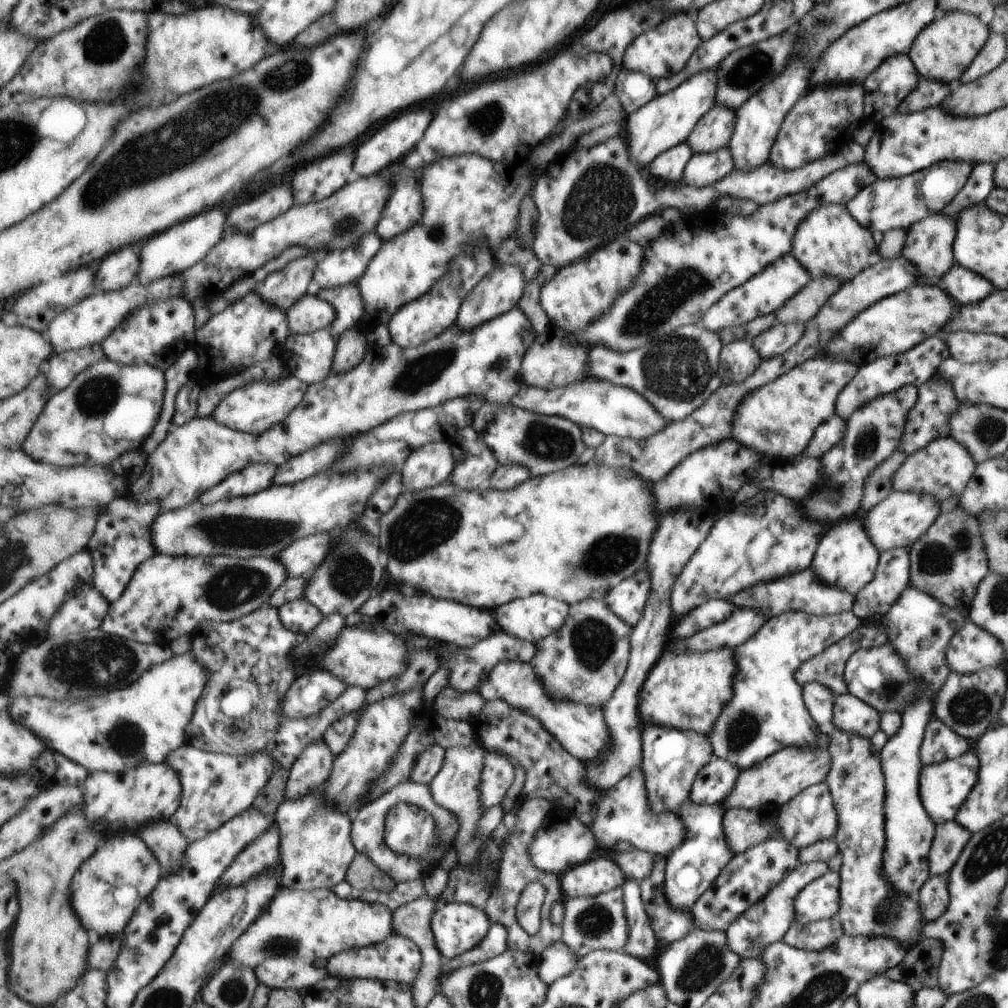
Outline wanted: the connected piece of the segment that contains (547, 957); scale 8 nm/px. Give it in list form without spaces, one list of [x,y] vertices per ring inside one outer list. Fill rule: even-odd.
[[[562,940],[548,946],[540,956],[540,977],[548,984],[570,975],[579,963],[578,955]]]

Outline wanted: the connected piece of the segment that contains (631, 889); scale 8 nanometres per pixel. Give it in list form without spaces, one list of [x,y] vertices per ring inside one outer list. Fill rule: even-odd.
[[[627,879],[623,888],[624,912],[628,923],[628,942],[621,951],[637,960],[654,959],[658,938],[651,928],[643,903],[640,899],[640,886],[633,879]]]

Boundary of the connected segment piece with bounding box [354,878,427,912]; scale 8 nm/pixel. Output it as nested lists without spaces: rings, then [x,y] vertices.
[[[419,878],[414,881],[396,883],[396,887],[391,892],[373,890],[355,893],[354,896],[370,903],[388,906],[394,912],[408,902],[425,897],[425,894],[427,894],[427,890],[423,884],[423,878]]]

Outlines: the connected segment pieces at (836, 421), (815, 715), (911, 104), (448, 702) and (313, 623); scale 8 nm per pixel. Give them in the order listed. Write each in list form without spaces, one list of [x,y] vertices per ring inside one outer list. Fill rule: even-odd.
[[[834,414],[816,428],[811,440],[801,454],[821,458],[832,446],[838,444],[845,432],[846,421]]]
[[[807,683],[801,688],[805,708],[809,716],[823,733],[828,733],[834,726],[832,724],[833,710],[835,709],[835,694],[825,685]]]
[[[920,77],[915,90],[896,107],[896,111],[898,113],[914,113],[927,107],[939,107],[941,101],[951,91],[952,86]]]
[[[447,685],[436,698],[433,708],[447,720],[466,721],[480,715],[486,704],[481,693],[462,693]]]
[[[307,597],[293,599],[278,608],[281,622],[294,633],[308,635],[316,630],[324,614]]]

